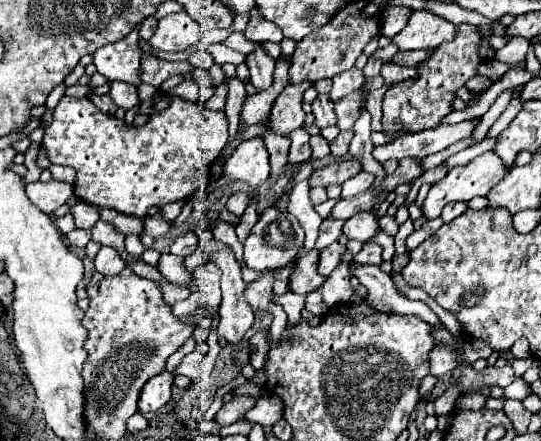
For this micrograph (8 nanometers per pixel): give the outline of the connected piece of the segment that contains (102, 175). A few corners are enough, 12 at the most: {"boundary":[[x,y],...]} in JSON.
{"boundary":[[63,97],[41,147],[75,195],[139,219],[211,183],[225,113],[143,127]]}

